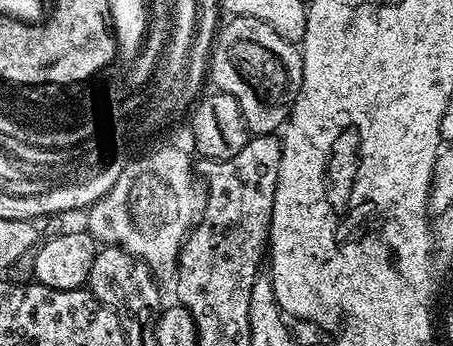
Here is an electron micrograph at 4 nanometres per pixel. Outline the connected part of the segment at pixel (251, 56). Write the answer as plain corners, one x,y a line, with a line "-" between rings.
232,16
229,21
217,31
211,47
210,80
219,91
227,92
238,102
249,133
275,133
287,125
292,107
300,97
304,81
301,49
258,18

